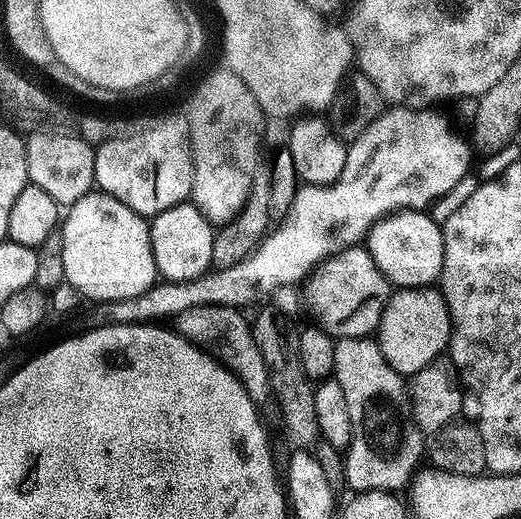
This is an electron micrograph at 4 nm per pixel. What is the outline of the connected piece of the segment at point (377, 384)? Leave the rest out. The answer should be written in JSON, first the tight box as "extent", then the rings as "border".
{"extent":[333,336,426,493],"border":[[[346,336],[335,341],[333,373],[334,379],[338,382],[338,386],[342,386],[342,395],[346,397],[346,406],[350,409],[350,422],[352,423],[352,441],[348,443],[346,451],[343,453],[344,461],[344,479],[347,487],[353,493],[358,492],[396,492],[403,489],[413,477],[418,465],[421,463],[420,455],[426,452],[426,436],[420,431],[420,427],[416,425],[412,419],[412,406],[408,399],[408,389],[406,387],[405,377],[398,374],[398,370],[394,370],[394,366],[390,366],[390,362],[386,362],[386,358],[382,354],[379,343],[375,339],[366,336]]]}

